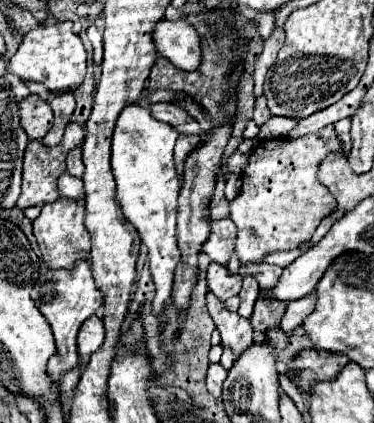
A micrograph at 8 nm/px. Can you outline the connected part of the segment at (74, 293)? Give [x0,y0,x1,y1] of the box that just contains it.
[31,261,103,379]

